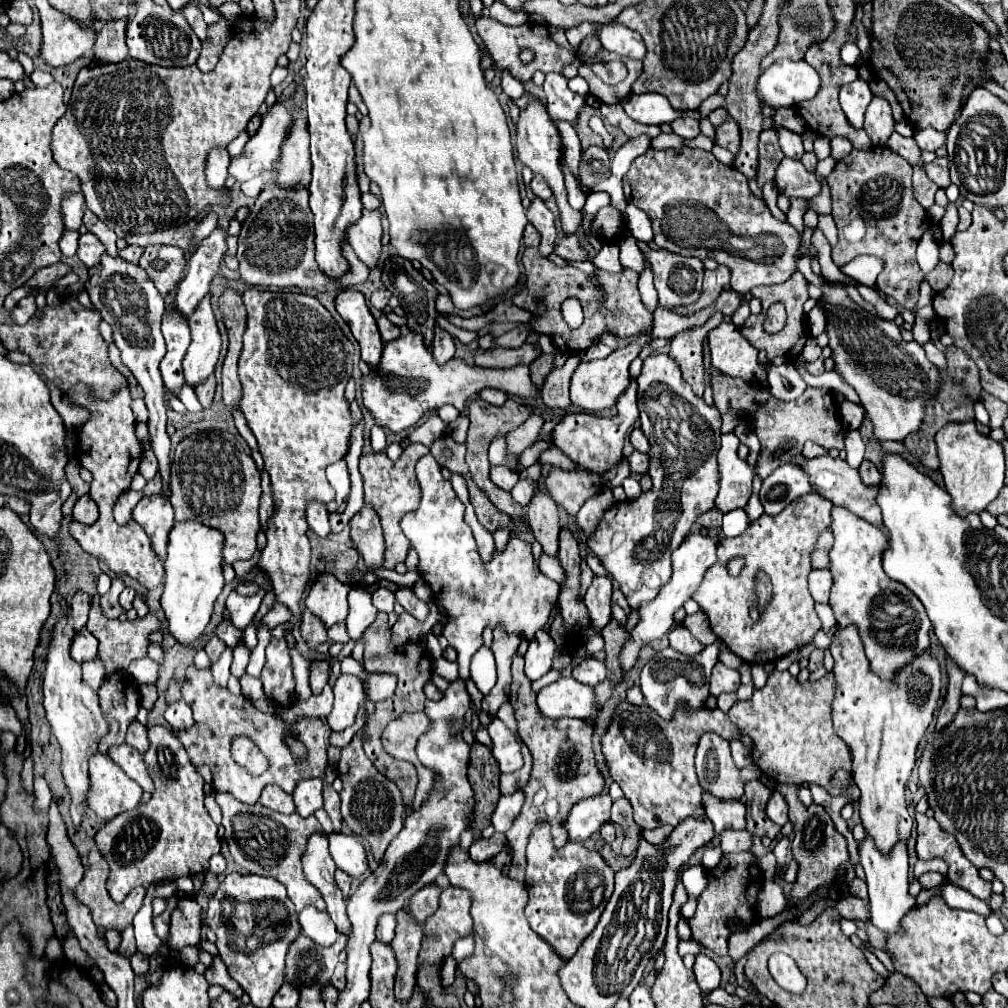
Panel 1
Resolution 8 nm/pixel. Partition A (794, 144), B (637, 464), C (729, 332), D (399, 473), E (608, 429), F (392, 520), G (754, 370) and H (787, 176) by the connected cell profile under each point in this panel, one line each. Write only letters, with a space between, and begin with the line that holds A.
A
B
C G
D F
E
H

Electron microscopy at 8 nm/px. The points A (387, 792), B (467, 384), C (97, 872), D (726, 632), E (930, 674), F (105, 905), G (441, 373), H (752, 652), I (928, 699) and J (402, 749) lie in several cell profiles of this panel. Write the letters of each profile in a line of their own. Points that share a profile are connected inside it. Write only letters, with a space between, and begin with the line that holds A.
A
B G
C F
D H
E I
J

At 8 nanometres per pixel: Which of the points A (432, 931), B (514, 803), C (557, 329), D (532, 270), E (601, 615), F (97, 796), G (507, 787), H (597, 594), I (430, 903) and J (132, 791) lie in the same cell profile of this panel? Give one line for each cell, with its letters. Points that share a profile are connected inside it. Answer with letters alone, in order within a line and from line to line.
A
B
C D
E H
F J
G
I

